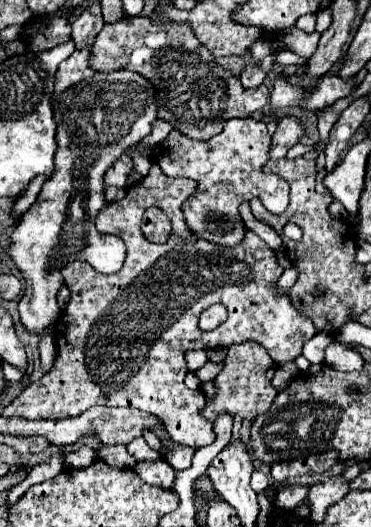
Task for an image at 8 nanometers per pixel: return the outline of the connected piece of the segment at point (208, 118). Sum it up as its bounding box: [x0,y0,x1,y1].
[89,16,269,140]

